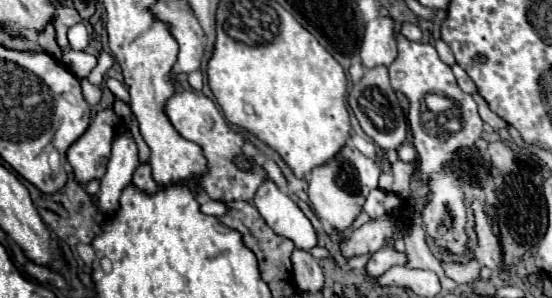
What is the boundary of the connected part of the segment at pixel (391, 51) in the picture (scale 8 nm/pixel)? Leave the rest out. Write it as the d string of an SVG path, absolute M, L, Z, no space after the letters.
M376 17L368 21L366 33L360 45L360 59L366 69L384 65L388 67L396 59L396 39L394 39L394 21L386 17Z

